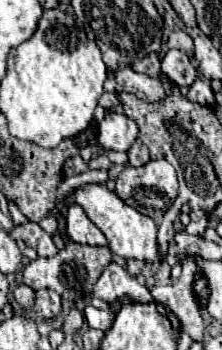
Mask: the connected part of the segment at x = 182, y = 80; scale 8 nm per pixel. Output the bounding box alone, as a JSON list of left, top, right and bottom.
[161,49,197,87]

